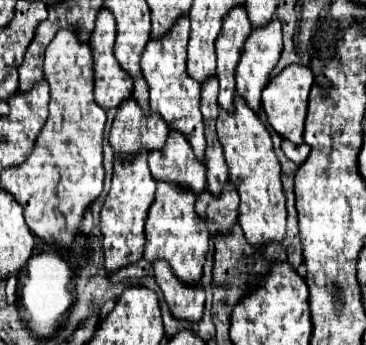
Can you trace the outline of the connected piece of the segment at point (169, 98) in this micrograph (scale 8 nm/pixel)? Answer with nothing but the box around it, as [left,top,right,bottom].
[142,17,206,161]

